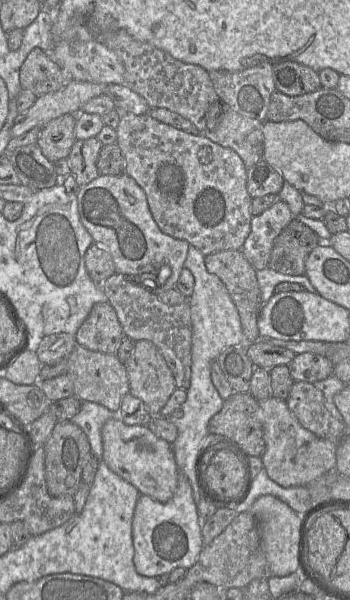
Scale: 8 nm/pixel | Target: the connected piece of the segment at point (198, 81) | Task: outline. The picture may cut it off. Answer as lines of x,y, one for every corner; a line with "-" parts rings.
125,29
116,30
106,36
103,44
123,62
125,68
123,85
144,98
150,108
164,108
177,113
188,119
198,130
213,130
218,126
226,107
214,90
207,70
198,65
183,63
169,53
135,39

